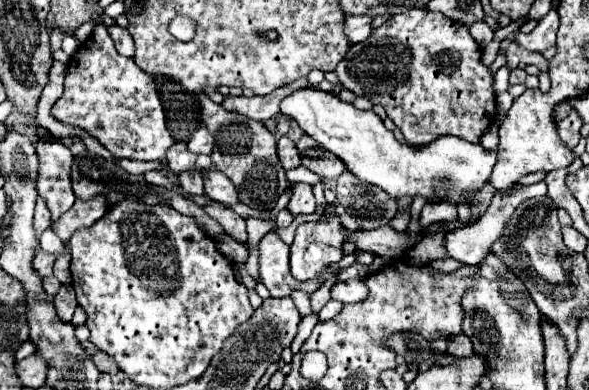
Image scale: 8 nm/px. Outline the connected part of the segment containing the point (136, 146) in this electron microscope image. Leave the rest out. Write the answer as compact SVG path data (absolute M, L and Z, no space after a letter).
M97 25L93 29L91 37L71 57L71 61L67 65L65 93L53 105L51 113L61 123L71 123L71 125L85 129L89 135L99 139L99 143L105 145L115 157L139 159L139 161L161 161L165 157L167 149L175 143L175 139L171 137L171 133L167 129L165 111L163 111L153 77L147 75L145 71L141 71L133 59L117 53L113 41L109 39L105 25Z

